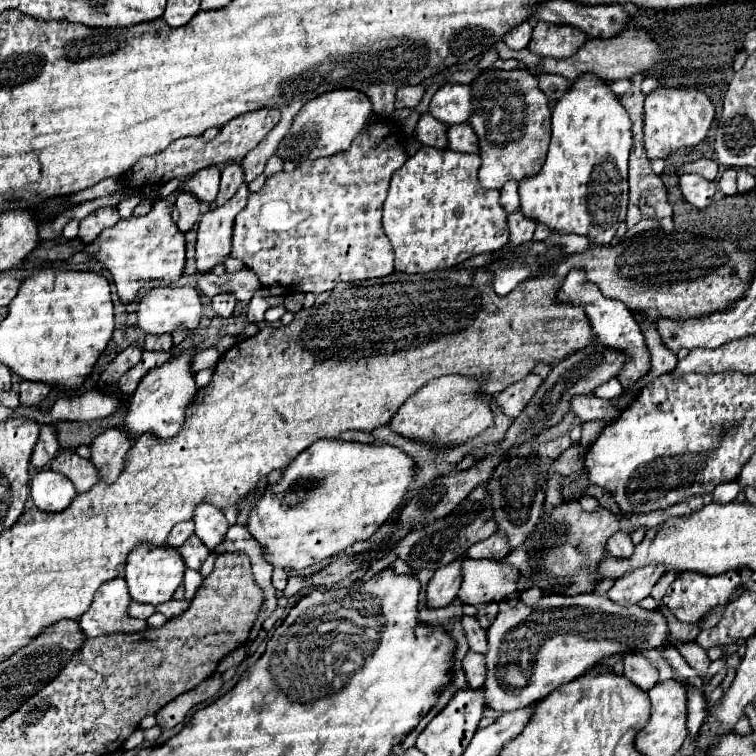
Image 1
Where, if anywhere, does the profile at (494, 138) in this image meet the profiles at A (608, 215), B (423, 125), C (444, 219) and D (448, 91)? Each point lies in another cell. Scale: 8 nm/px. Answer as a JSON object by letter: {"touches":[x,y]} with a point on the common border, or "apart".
{"A":{"touches":[545,152]},"B":"apart","C":{"touches":[478,179]},"D":{"touches":[471,102]}}

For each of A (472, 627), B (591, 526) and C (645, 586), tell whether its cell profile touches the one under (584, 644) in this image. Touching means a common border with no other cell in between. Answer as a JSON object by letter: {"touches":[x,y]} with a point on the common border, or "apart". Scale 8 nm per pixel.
{"A":{"touches":[486,641]},"B":{"touches":[568,594]},"C":{"touches":[620,604]}}

